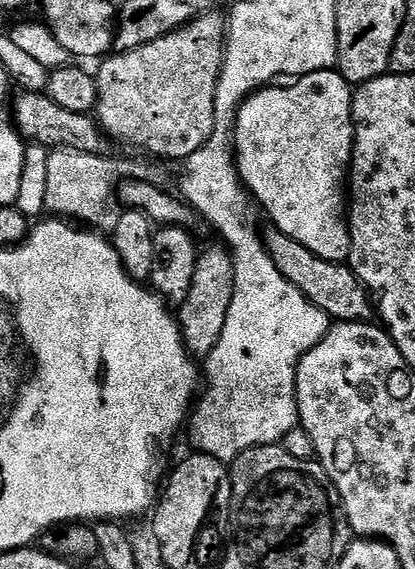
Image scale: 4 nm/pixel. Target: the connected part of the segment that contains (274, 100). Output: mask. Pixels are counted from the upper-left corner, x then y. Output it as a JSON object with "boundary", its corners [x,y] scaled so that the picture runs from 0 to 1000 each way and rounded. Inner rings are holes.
{"boundary":[[[810,123],[745,127],[692,148],[699,148],[692,155],[624,155],[573,188],[559,241],[573,309],[619,364],[651,378],[648,392],[658,399],[675,402],[694,418],[723,422],[764,450],[786,450],[805,394],[829,387],[829,318],[853,267],[848,149]]]}

